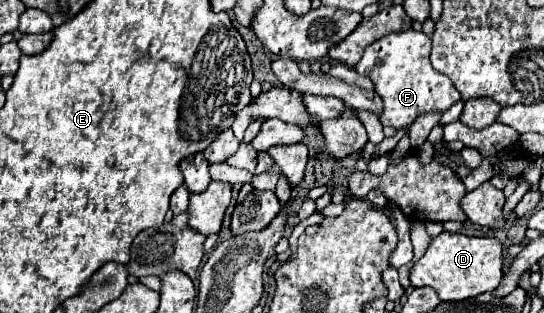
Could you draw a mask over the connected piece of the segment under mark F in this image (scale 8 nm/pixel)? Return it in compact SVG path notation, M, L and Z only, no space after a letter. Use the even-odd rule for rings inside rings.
M413 28L385 34L365 48L363 58L353 70L361 76L367 76L373 82L375 92L381 96L383 112L379 118L383 126L393 126L397 130L409 128L419 116L427 112L445 112L461 100L451 80L433 70L429 64L429 54L431 38Z

